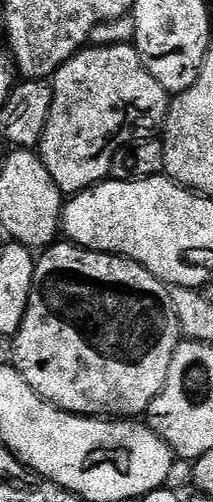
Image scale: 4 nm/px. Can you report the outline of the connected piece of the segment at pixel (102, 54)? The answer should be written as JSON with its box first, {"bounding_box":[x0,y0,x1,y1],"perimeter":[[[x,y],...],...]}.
{"bounding_box":[40,43,171,196],"perimeter":[[[118,43],[115,46],[94,46],[87,45],[85,48],[72,55],[65,62],[52,79],[54,88],[54,99],[52,100],[52,112],[48,112],[48,124],[44,128],[44,136],[40,143],[40,157],[44,168],[48,168],[48,176],[52,176],[52,180],[58,185],[63,195],[73,196],[82,190],[88,190],[91,186],[96,186],[100,182],[107,181],[110,178],[110,169],[112,168],[112,160],[116,156],[116,152],[120,152],[120,148],[124,148],[129,142],[135,138],[149,138],[155,132],[161,131],[166,125],[166,116],[170,112],[171,95],[156,80],[156,76],[152,76],[152,72],[148,72],[148,68],[142,62],[142,57],[138,55],[138,49],[132,44]]]}

